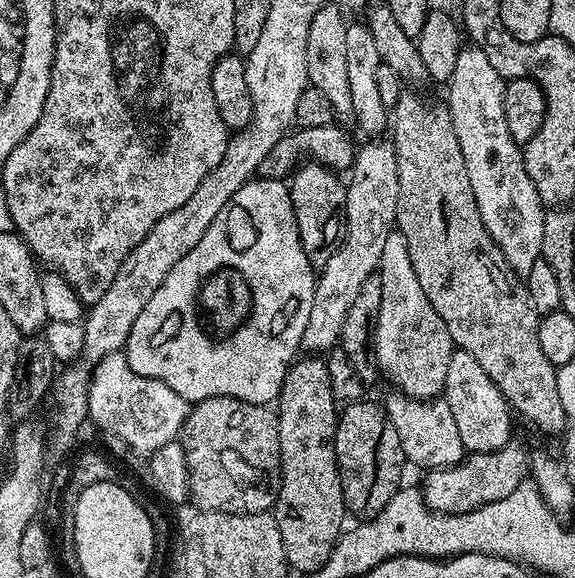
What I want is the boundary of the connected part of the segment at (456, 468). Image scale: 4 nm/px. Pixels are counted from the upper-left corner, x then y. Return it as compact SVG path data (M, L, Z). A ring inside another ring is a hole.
M517 443L505 445L500 451L488 451L487 453L472 453L462 458L460 463L449 465L446 469L431 469L420 482L422 497L426 500L429 509L435 509L437 513L467 513L473 509L479 509L481 505L496 503L496 499L508 499L516 487L520 487L522 481L527 480L530 471L531 454Z

